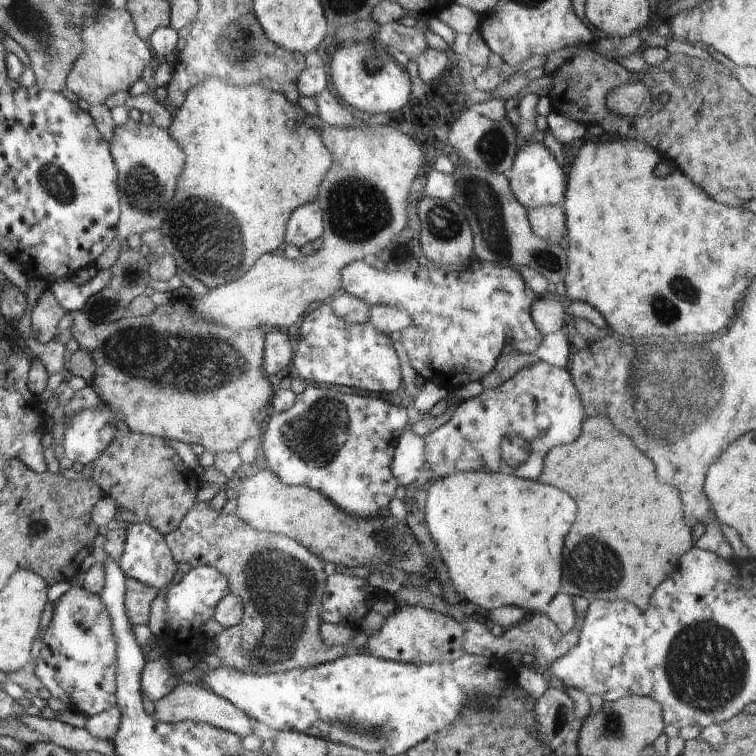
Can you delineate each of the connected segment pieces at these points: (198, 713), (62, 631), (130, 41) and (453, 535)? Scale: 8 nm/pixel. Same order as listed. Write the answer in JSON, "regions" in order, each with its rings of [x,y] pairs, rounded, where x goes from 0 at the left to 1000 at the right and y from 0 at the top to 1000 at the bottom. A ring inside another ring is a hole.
{"regions":[[[[238,894],[228,915],[204,929],[204,940],[198,947],[216,956],[238,954],[275,956],[286,963],[296,964],[299,968],[313,971],[317,976],[333,971],[340,956],[337,951],[310,934],[303,926],[262,907],[259,903],[245,903]]],[[[93,776],[71,796],[70,813],[56,847],[46,893],[71,923],[118,948],[155,931],[155,849],[147,815],[131,787],[111,776]]],[[[138,4],[130,7],[123,29],[107,40],[107,49],[112,65],[93,91],[86,114],[90,119],[95,119],[101,127],[104,127],[106,131],[114,132],[119,140],[138,139],[140,130],[156,122],[156,119],[171,119],[177,108],[187,103],[190,90],[198,85],[202,86],[206,81],[197,57],[187,52],[181,45],[176,24],[165,9],[152,12]]],[[[616,623],[601,626],[595,630],[578,634],[569,644],[566,651],[566,661],[563,661],[562,672],[563,696],[577,718],[578,726],[582,728],[585,741],[593,750],[595,765],[601,778],[606,782],[612,795],[622,795],[635,804],[646,807],[665,802],[685,802],[694,810],[718,811],[722,808],[724,799],[730,794],[735,784],[743,780],[743,730],[746,728],[746,712],[759,690],[759,680],[762,680],[762,667],[759,660],[749,653],[745,648],[730,642],[717,640],[714,636],[702,636],[690,631],[671,628],[660,624],[643,623]]]]}

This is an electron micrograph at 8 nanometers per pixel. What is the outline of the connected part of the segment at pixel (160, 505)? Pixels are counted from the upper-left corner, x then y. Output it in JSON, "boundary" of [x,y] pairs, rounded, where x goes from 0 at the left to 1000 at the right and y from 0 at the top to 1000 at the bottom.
{"boundary":[[[156,569],[146,590],[123,612],[124,620],[119,632],[138,655],[153,663],[152,687],[159,690],[193,692],[212,702],[212,706],[221,708],[235,698],[245,680],[261,664],[259,652],[267,640],[262,627],[242,612],[237,601],[216,579],[175,571],[169,577],[161,577]]]}

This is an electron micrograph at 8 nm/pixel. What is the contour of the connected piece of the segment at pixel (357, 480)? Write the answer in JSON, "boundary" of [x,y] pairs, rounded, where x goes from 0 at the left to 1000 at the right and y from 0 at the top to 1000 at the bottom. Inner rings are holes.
{"boundary":[[[407,507],[403,516],[392,522],[386,540],[361,546],[345,563],[347,606],[352,620],[364,627],[373,640],[402,640],[426,651],[444,669],[460,675],[463,680],[481,685],[508,685],[513,683],[513,667],[522,659],[521,651],[526,642],[516,612],[526,581],[540,563],[536,537],[522,537],[495,524],[458,521]]]}

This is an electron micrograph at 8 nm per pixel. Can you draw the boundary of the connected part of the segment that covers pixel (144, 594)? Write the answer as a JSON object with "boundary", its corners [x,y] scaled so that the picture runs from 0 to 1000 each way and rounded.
{"boundary":[[[165,763],[165,808],[175,824],[196,825],[198,800],[204,796],[210,780],[193,775],[172,763]]]}

